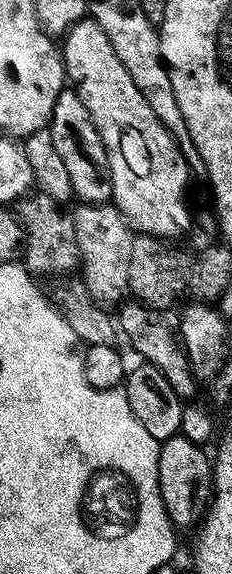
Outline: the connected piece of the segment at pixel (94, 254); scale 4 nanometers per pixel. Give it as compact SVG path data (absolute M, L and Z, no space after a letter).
M82 203L73 208L80 279L86 284L88 293L101 305L121 304L130 295L128 267L132 262L132 241L135 232L125 216L110 203Z

